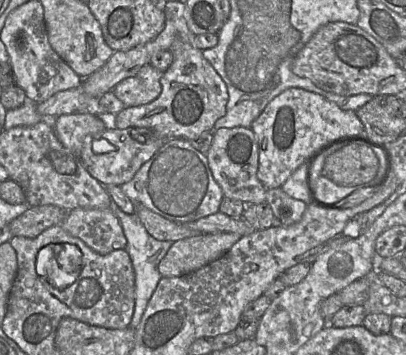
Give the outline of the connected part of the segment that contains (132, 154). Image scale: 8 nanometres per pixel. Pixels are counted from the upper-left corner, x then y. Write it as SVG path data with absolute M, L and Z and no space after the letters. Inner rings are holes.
M107 128L99 135L100 138L107 139L116 149L109 153L96 154L92 150L92 142L96 139L87 136L84 139L83 147L80 152L80 161L85 169L104 186L121 186L130 181L140 167L150 160L159 148L169 139L150 139L144 143L133 139L128 129Z

